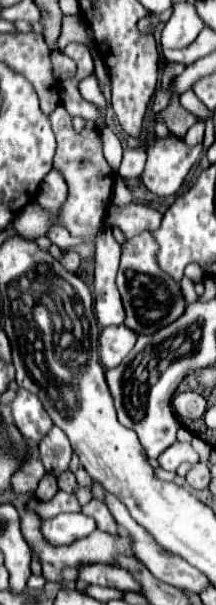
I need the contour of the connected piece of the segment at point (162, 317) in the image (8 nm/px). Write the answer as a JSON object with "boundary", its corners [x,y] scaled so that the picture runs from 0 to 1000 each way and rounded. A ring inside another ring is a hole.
{"boundary":[[[681,382],[569,405],[542,474],[569,494],[569,507],[579,507],[579,537],[634,554],[699,554],[755,544],[764,537],[829,527],[866,507],[829,464],[755,451],[755,445],[718,431],[727,415],[736,415],[736,405],[718,402],[718,392]]]}

